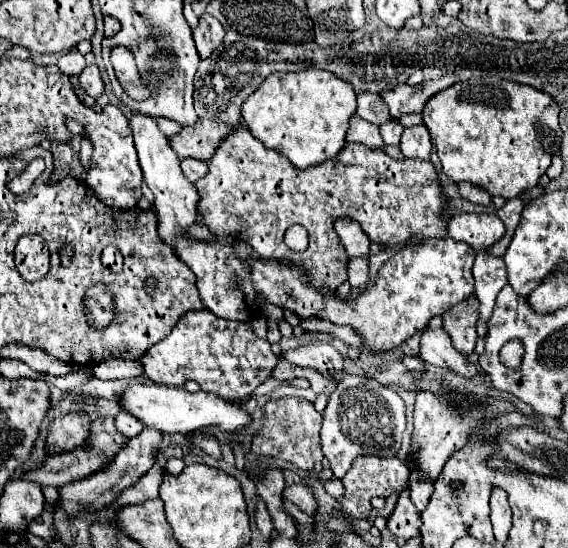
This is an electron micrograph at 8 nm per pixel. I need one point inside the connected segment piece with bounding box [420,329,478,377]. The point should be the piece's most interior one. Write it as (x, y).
(435, 348)

